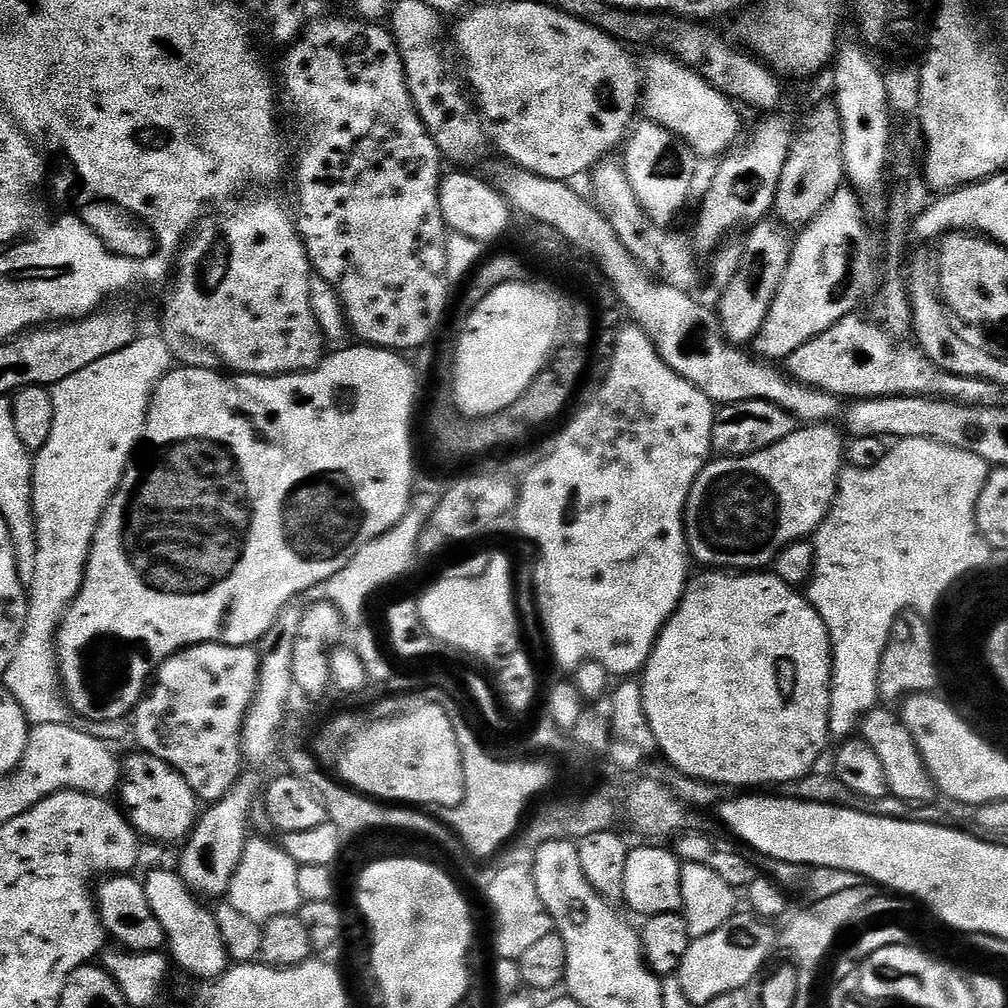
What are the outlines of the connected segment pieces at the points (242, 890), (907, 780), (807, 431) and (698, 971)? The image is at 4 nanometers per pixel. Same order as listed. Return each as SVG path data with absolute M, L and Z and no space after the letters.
M250 838L232 876L231 886L226 893L227 901L240 914L261 926L274 917L295 915L304 904L298 888L299 868L283 847L274 846L266 840Z
M876 706L861 719L858 725L859 735L878 754L882 766L886 770L886 782L889 793L900 800L909 800L912 804L928 804L935 796L938 796L936 783L920 757L918 746L910 734L910 730L904 725L903 719L886 709Z
M832 422L800 426L789 436L782 438L782 442L778 442L761 452L755 452L749 456L725 456L710 459L698 474L698 478L688 495L684 511L684 533L688 536L688 551L691 559L695 563L697 560L698 563L704 564L700 566L707 566L712 570L764 570L775 561L777 554L786 546L790 546L795 540L811 537L822 521L828 517L828 511L832 508L832 503L836 497L836 483L840 481L842 465L846 460L846 440L840 437L840 432L835 428L836 426Z
M737 914L730 917L722 927L714 930L714 934L706 934L705 936L697 936L692 943L688 945L686 954L680 963L680 971L678 973L682 990L686 994L686 998L697 1006L703 1006L706 1002L714 1002L714 998L718 998L722 994L739 993L739 988L744 988L748 983L755 981L761 975L762 969L768 962L768 957L772 955L778 944L778 932L769 921L761 920L755 914Z

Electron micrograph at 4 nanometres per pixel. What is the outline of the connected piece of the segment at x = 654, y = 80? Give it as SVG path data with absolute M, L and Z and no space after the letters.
M671 54L663 55L652 56L648 61L643 61L643 115L649 121L662 125L684 139L696 152L697 157L719 157L727 153L741 139L737 105L716 89L695 67L685 64Z

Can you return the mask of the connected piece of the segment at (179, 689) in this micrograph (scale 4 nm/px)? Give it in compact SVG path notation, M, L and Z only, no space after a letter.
M194 644L175 652L154 673L140 705L134 710L134 740L149 756L166 762L196 793L201 801L223 798L239 782L246 768L241 736L248 707L259 684L261 653L255 647L229 644Z

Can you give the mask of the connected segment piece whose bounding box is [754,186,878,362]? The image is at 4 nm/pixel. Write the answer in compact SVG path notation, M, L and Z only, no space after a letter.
M845 186L834 194L834 198L830 198L828 205L809 224L799 229L800 237L797 235L792 245L782 286L778 286L778 294L770 306L770 314L766 314L766 322L762 322L762 330L754 341L757 357L768 362L787 361L788 356L798 350L798 346L806 346L810 338L830 330L830 326L857 311L856 303L863 298L864 291L872 280L872 271L875 273L878 268L878 252L872 249L876 240L868 229L864 212L866 213L866 208L860 197L851 187Z

